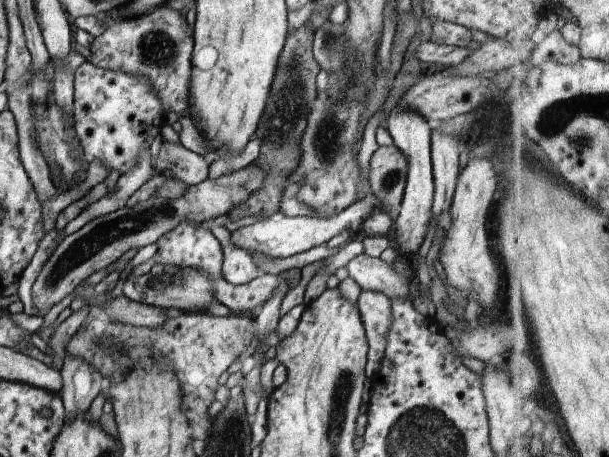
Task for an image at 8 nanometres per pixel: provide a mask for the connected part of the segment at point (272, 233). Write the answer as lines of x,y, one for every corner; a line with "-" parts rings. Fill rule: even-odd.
368,189
366,196
356,200
350,207
329,218
318,218
314,216
286,217
286,215
274,215
259,223
252,223
246,227
240,227
230,234
230,242
234,247
244,249
244,251
258,251
270,258
284,258
295,255
311,247
322,245
345,230
356,232
361,229
364,220
378,209
379,205
374,195

